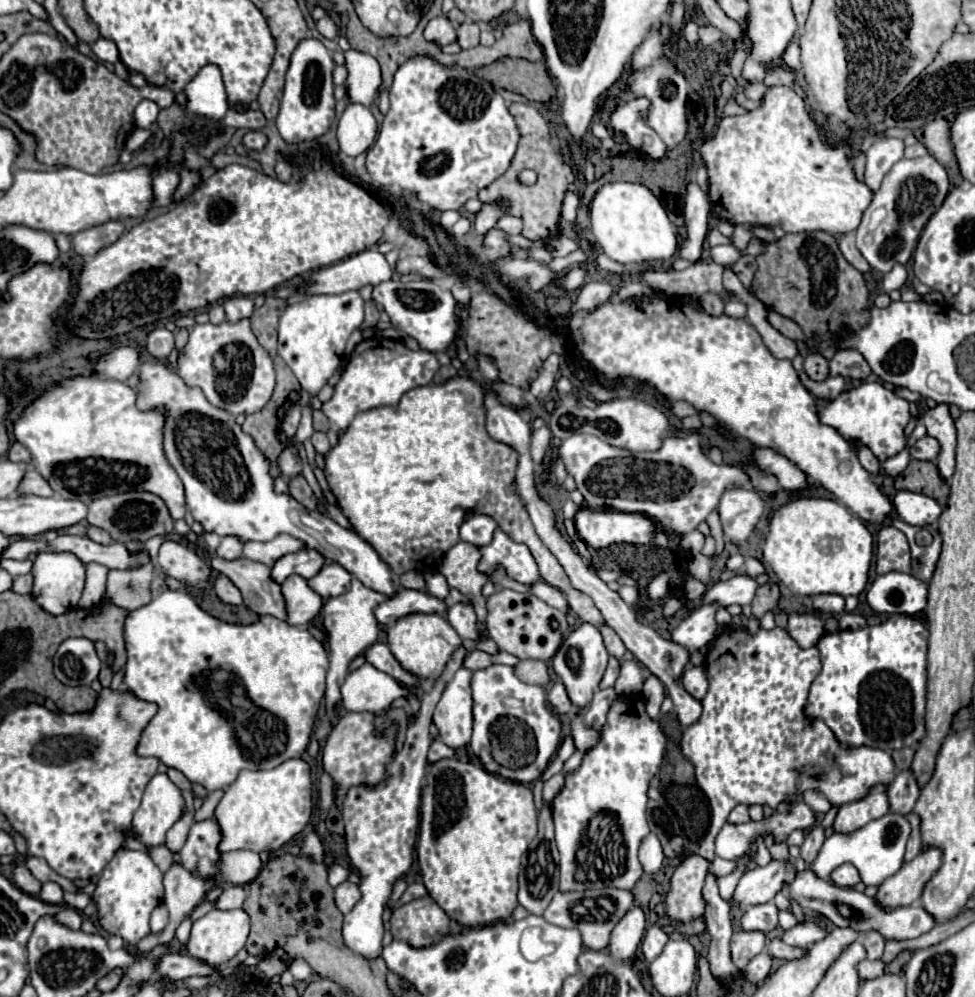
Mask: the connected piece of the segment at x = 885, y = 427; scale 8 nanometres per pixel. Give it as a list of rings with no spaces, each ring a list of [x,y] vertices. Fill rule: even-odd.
[[[863,383],[857,389],[843,391],[841,397],[827,403],[821,411],[821,423],[835,427],[839,435],[845,437],[849,443],[853,443],[853,439],[859,439],[875,453],[875,457],[879,457],[879,461],[897,455],[905,447],[903,431],[909,419],[909,401],[897,397],[891,389],[883,387],[881,383]]]

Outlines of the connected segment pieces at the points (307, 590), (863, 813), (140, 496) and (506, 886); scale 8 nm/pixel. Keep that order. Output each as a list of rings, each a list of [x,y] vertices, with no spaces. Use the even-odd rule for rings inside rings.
[[[291,575],[281,583],[281,593],[287,609],[287,623],[307,627],[323,607],[323,599],[307,585],[307,579]]]
[[[875,785],[863,799],[841,805],[835,817],[835,831],[849,833],[867,825],[873,819],[887,815],[889,813],[887,789],[889,789],[887,785]]]
[[[129,491],[129,493],[119,493],[113,497],[95,499],[89,505],[87,521],[89,521],[89,525],[105,529],[113,541],[125,543],[125,545],[131,541],[145,545],[145,541],[149,541],[151,537],[173,533],[173,519],[169,515],[165,501],[147,491]]]
[[[439,759],[429,763],[425,775],[425,785],[423,785],[423,797],[421,797],[421,827],[419,827],[419,841],[417,841],[417,859],[419,867],[423,873],[423,883],[429,891],[429,895],[437,901],[437,905],[457,923],[465,927],[479,927],[479,925],[491,925],[493,921],[505,921],[511,917],[513,909],[517,907],[517,873],[519,873],[519,861],[521,855],[527,851],[529,839],[537,835],[537,811],[533,803],[533,793],[529,787],[517,781],[503,779],[499,775],[489,773],[487,769],[473,765],[473,763],[461,763],[459,759]]]

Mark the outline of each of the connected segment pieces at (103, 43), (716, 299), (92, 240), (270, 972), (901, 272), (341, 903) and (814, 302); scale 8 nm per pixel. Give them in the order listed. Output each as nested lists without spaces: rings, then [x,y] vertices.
[[[97,39],[93,45],[91,45],[93,53],[101,59],[101,61],[107,61],[107,63],[115,63],[119,59],[119,53],[117,53],[117,47],[113,41],[109,39]]]
[[[705,293],[705,295],[703,295],[699,301],[701,301],[703,309],[705,309],[709,315],[713,315],[713,317],[719,317],[719,315],[723,315],[725,301],[723,301],[719,295],[715,295],[715,293]]]
[[[107,221],[89,229],[79,231],[73,237],[73,249],[81,255],[81,257],[93,257],[95,253],[99,253],[99,249],[103,249],[105,245],[115,243],[121,235],[123,235],[123,223],[121,221]]]
[[[265,957],[256,965],[256,972],[261,972],[268,979],[280,975],[287,969],[287,964],[277,957]]]
[[[895,265],[893,271],[887,273],[885,279],[883,279],[883,291],[889,293],[889,291],[893,291],[893,289],[903,287],[905,279],[907,279],[907,269],[905,269],[903,265]]]
[[[345,881],[339,887],[335,887],[335,905],[341,913],[349,913],[359,899],[361,899],[361,893],[355,883]]]
[[[825,231],[787,233],[765,245],[765,253],[757,255],[757,265],[751,283],[755,297],[767,309],[793,319],[803,329],[807,341],[813,337],[821,341],[849,339],[871,319],[869,291],[863,275],[845,261],[835,237]]]

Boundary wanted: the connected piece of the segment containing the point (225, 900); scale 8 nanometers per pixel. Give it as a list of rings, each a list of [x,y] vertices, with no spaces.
[[[241,885],[227,887],[227,889],[223,889],[223,891],[221,891],[221,895],[217,897],[217,901],[215,901],[215,909],[219,909],[219,911],[237,909],[237,907],[241,907],[241,905],[243,905],[245,897],[247,897],[245,887],[241,887]]]

